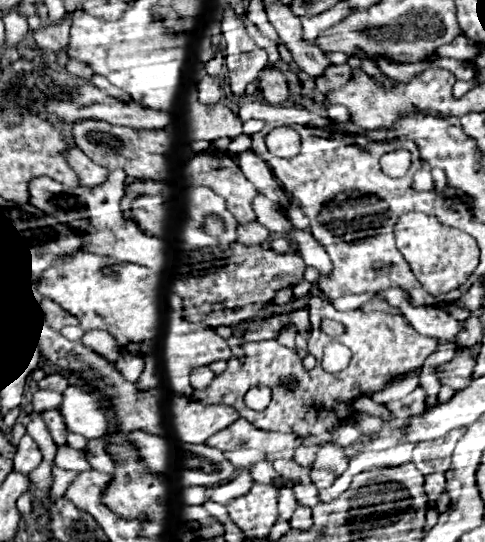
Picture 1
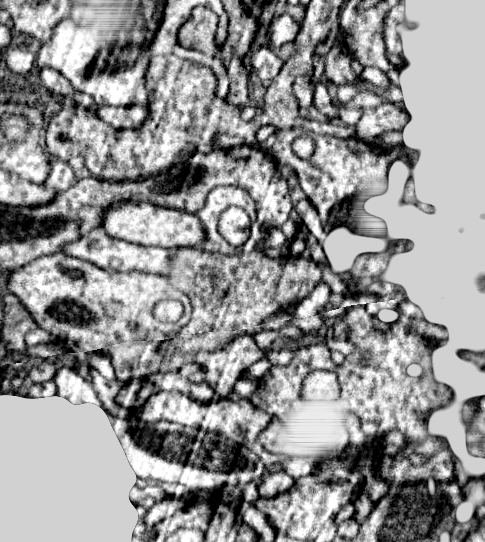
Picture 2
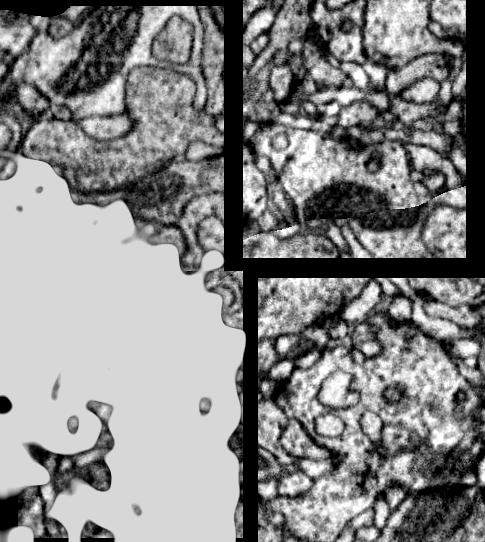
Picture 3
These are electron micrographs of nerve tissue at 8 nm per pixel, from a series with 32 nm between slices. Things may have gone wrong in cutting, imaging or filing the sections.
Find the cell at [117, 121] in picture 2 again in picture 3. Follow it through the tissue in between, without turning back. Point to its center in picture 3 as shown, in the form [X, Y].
[110, 129]

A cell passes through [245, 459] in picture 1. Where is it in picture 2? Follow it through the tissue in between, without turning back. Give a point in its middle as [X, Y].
[239, 421]

